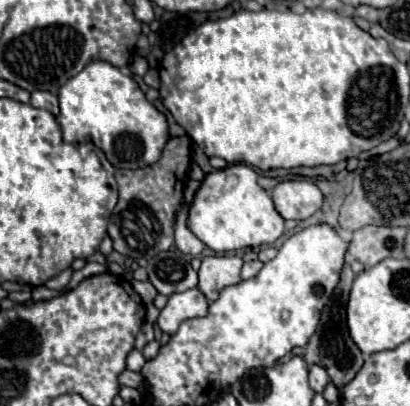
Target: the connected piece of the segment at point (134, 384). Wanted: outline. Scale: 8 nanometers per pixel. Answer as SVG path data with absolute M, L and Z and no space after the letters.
M124 370L120 376L118 376L120 384L122 386L130 386L130 388L140 388L140 382L142 382L142 376L132 372L132 370Z

